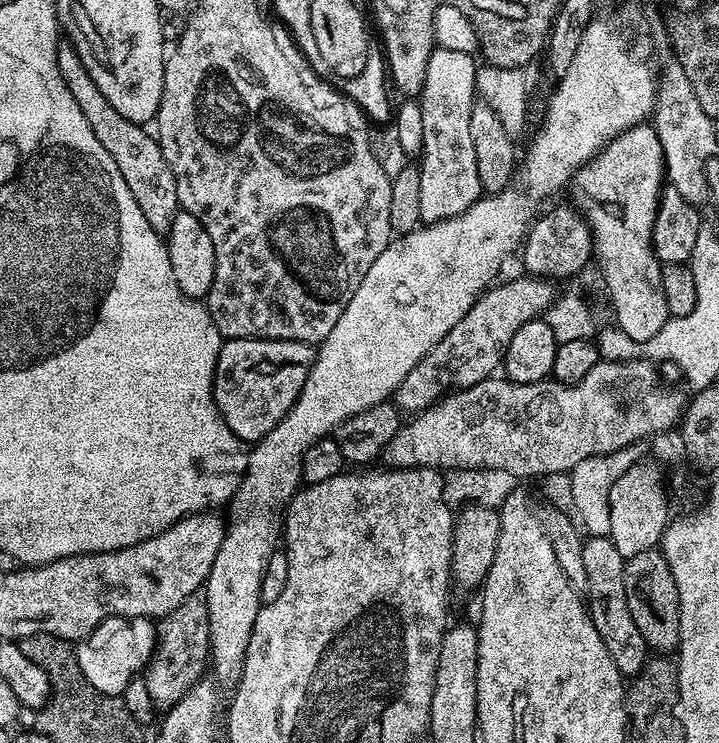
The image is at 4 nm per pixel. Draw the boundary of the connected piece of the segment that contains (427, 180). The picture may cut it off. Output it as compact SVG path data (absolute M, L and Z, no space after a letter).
M437 46L433 48L426 66L424 89L418 97L424 143L423 153L418 160L422 174L420 219L425 225L462 215L482 195L474 158L474 138L470 138L470 110L478 96L476 60L475 55L462 54L462 50L446 50Z

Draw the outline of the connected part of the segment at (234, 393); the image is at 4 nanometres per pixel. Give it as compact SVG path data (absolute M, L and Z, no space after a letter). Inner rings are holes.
M230 340L220 345L216 372L212 375L212 399L222 414L226 426L245 442L261 440L294 406L302 390L308 369L312 367L314 352L311 347L297 340Z

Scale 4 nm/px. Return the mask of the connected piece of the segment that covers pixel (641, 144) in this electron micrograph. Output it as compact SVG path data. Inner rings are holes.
M645 122L627 128L606 147L600 149L591 160L576 169L570 181L571 203L584 217L592 231L592 251L600 259L600 272L608 279L608 296L612 299L612 312L616 315L615 327L620 328L634 340L644 343L662 329L670 317L666 306L666 294L662 290L662 265L652 245L652 231L660 194L666 184L664 155L658 142L658 134L651 123Z

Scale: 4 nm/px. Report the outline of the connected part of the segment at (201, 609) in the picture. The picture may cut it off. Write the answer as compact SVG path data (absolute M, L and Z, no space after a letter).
M199 592L188 596L177 610L159 621L154 652L142 676L153 705L169 708L178 703L190 687L205 675L210 651L209 610L203 593Z

